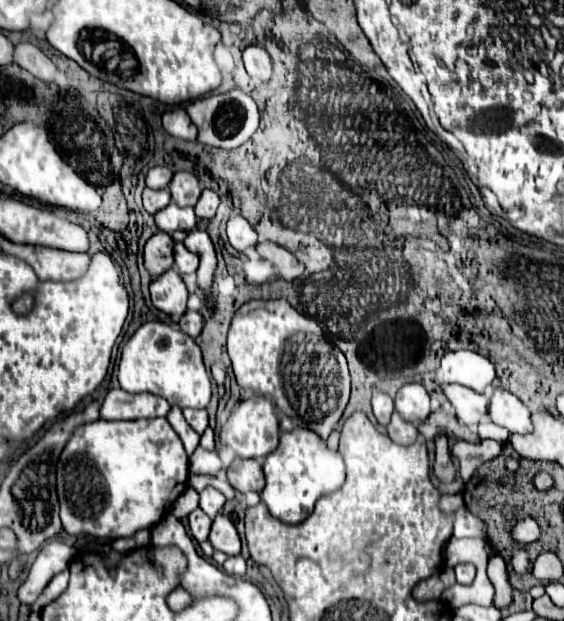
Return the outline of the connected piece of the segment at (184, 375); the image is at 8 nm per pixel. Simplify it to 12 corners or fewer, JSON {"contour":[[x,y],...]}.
{"contour":[[160,321],[124,345],[120,387],[180,409],[210,403],[196,341]]}

